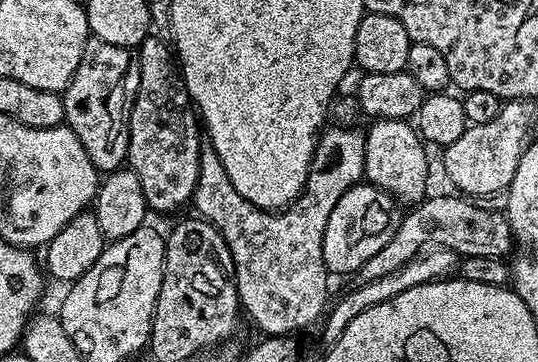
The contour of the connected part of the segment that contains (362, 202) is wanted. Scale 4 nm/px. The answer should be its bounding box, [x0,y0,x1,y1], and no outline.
[323,181,401,276]

